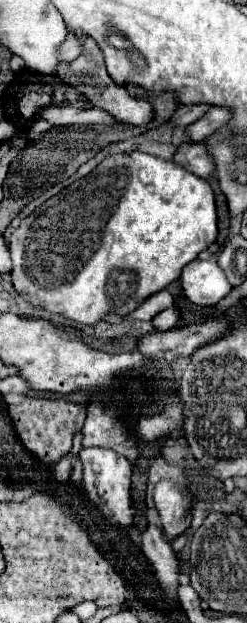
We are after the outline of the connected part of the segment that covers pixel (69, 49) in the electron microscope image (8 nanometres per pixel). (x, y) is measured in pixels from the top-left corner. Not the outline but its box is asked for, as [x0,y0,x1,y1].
[58,34,82,62]

